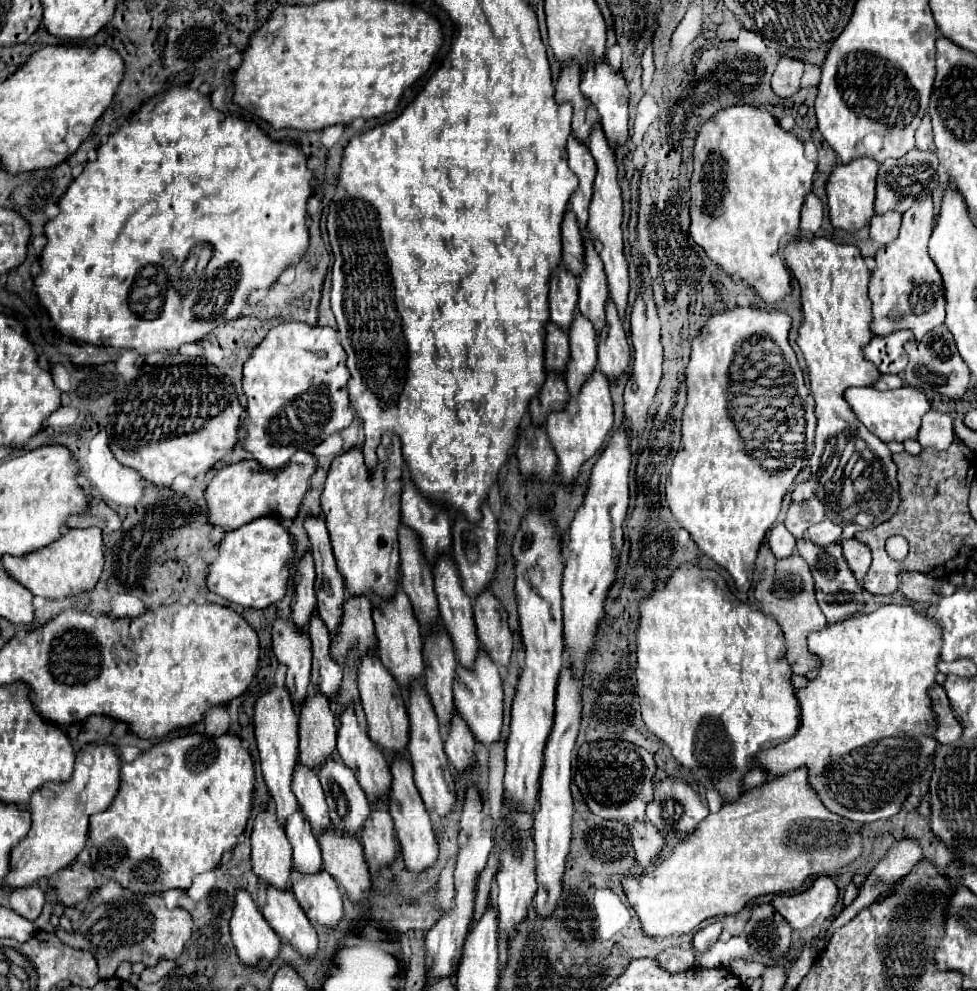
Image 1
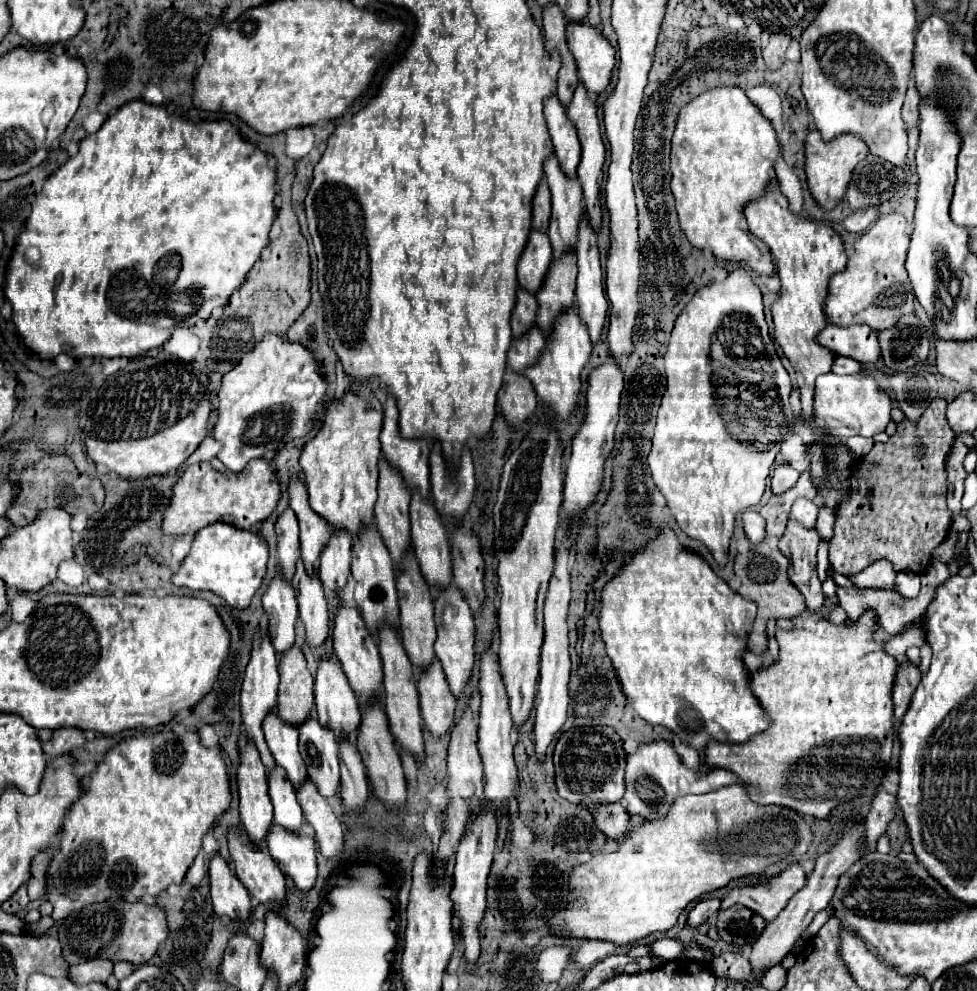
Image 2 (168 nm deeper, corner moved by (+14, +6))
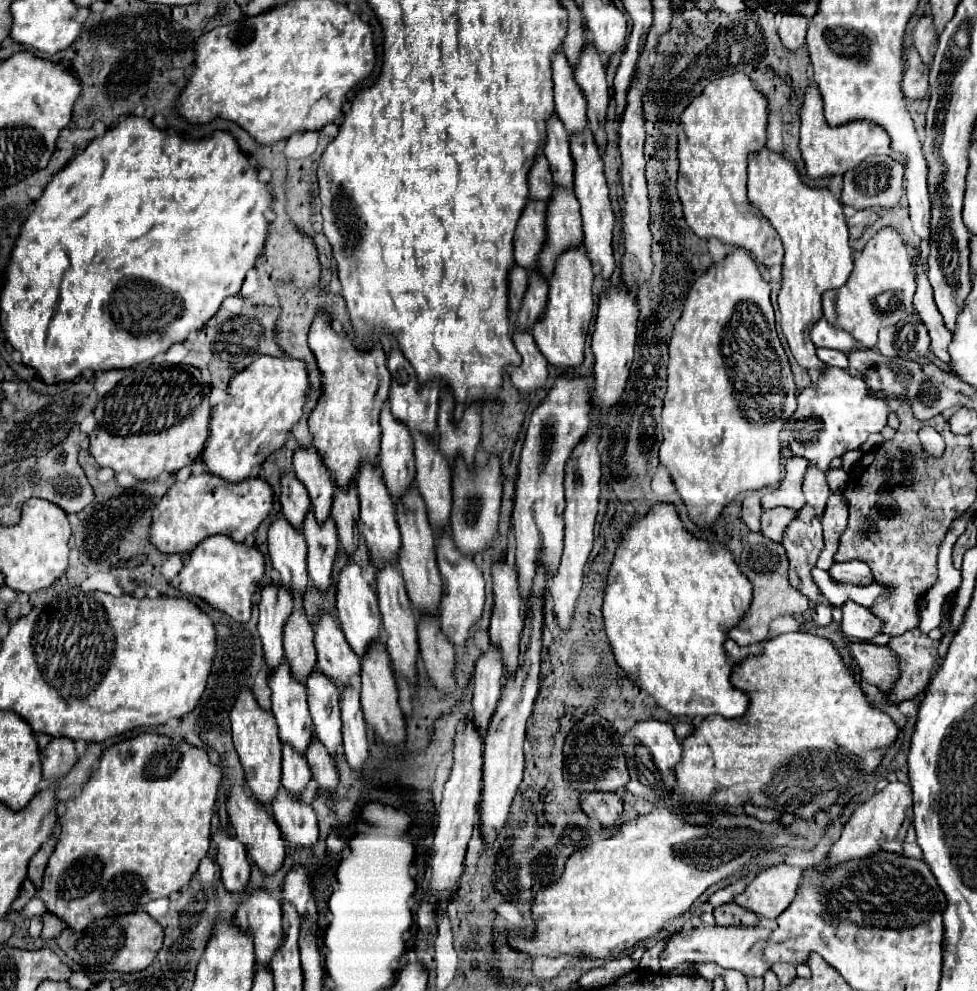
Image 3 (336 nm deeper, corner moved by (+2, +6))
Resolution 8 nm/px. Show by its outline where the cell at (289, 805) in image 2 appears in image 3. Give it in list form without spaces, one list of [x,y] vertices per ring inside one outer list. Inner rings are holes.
[[[288,745],[282,747],[282,785],[294,793],[300,795],[308,781],[312,779],[312,773],[308,769],[306,757],[300,757],[296,749],[288,749]]]

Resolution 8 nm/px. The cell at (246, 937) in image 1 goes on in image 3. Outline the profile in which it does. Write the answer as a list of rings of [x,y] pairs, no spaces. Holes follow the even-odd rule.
[[[218,829],[212,833],[212,841],[218,847],[216,861],[222,869],[224,887],[232,893],[240,893],[250,877],[250,863],[246,857],[244,845],[234,839],[234,835],[226,829]]]

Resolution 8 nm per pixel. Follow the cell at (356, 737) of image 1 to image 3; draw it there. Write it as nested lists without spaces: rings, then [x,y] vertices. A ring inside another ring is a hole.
[[[320,609],[320,621],[314,631],[314,647],[318,653],[318,667],[340,689],[360,675],[360,659],[352,653],[348,641],[344,641],[340,623],[326,609]]]

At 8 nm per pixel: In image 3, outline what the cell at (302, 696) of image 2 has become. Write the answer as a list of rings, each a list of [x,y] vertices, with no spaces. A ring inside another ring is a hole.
[[[296,609],[290,619],[284,623],[284,653],[292,667],[292,673],[298,681],[306,683],[306,677],[316,667],[316,649],[314,649],[314,631],[308,623],[304,611]]]

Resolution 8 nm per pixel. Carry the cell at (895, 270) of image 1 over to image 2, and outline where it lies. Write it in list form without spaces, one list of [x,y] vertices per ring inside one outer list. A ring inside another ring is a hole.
[[[900,213],[878,217],[878,221],[856,241],[846,269],[830,279],[830,291],[824,309],[834,325],[850,327],[866,323],[872,329],[882,331],[896,325],[898,317],[914,313],[916,295],[912,293],[912,281],[904,267],[908,243],[910,225]]]

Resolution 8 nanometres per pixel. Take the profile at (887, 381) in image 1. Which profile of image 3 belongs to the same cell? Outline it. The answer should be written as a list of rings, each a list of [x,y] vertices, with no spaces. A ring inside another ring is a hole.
[[[818,349],[816,355],[828,365],[828,367],[846,367],[846,355],[840,351],[830,351],[830,349]]]

